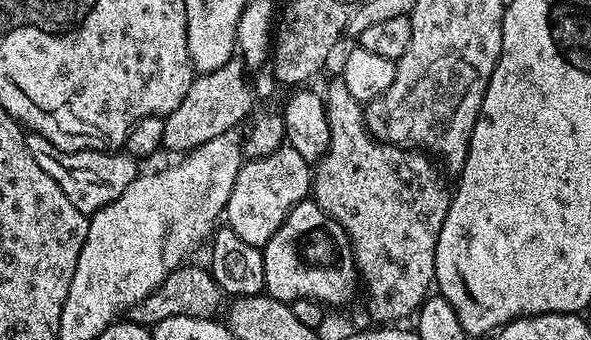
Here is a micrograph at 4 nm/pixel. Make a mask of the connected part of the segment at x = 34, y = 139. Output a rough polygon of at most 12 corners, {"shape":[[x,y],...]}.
{"shape":[[26,132],[36,166],[87,214],[140,175],[122,150],[65,152]]}

